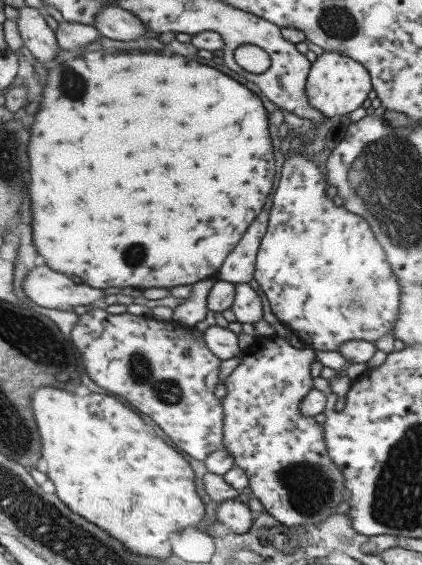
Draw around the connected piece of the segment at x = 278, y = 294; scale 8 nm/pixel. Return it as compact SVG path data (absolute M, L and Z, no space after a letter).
M299 148L285 159L281 171L281 179L277 184L277 190L273 194L273 206L269 212L269 224L267 232L261 240L257 258L255 260L255 272L253 279L259 283L259 287L265 293L269 304L272 306L271 311L275 316L287 324L293 333L301 340L305 347L310 349L321 350L321 352L331 352L331 350L339 350L341 344L345 344L345 340L367 340L375 343L381 336L391 336L393 334L393 326L397 322L399 316L399 304L401 304L401 285L397 275L393 273L391 264L385 255L383 245L377 241L373 229L369 228L367 221L363 217L347 211L345 207L335 206L333 200L327 196L327 188L329 183L319 169L319 163L313 162L313 156L310 149Z

